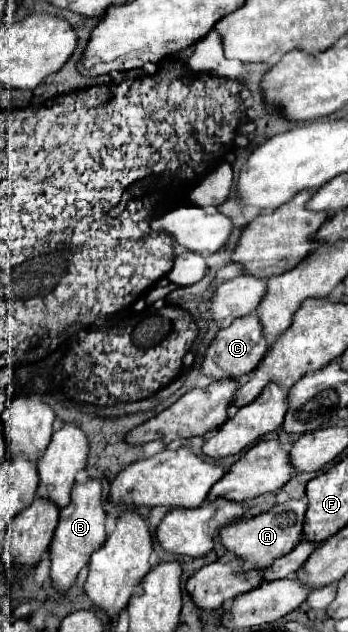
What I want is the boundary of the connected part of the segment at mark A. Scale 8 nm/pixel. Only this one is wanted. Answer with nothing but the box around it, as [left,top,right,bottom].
[219,498,307,568]

